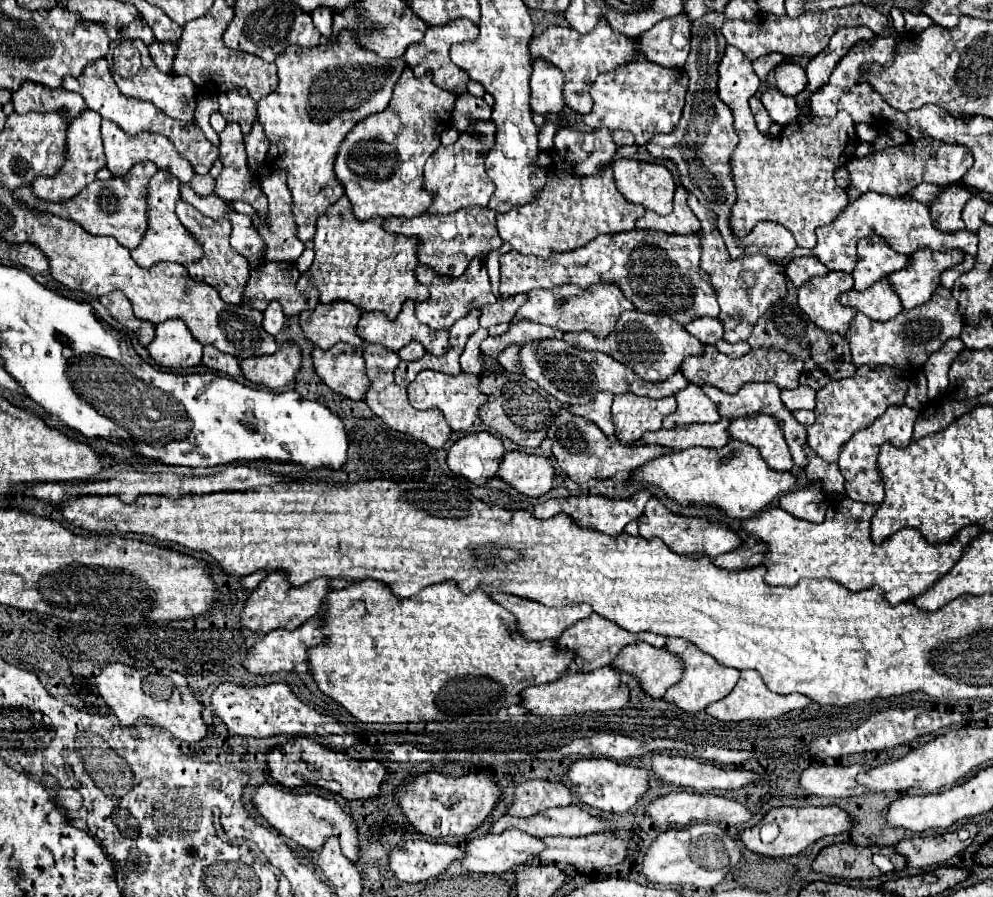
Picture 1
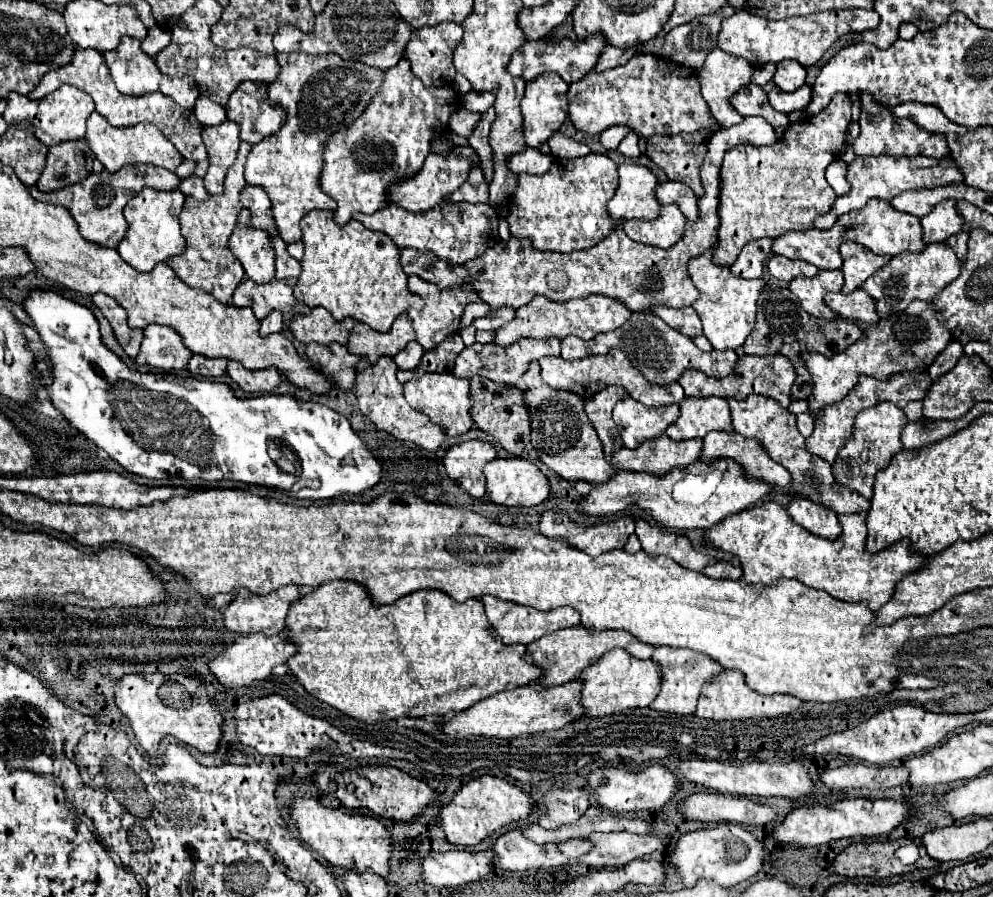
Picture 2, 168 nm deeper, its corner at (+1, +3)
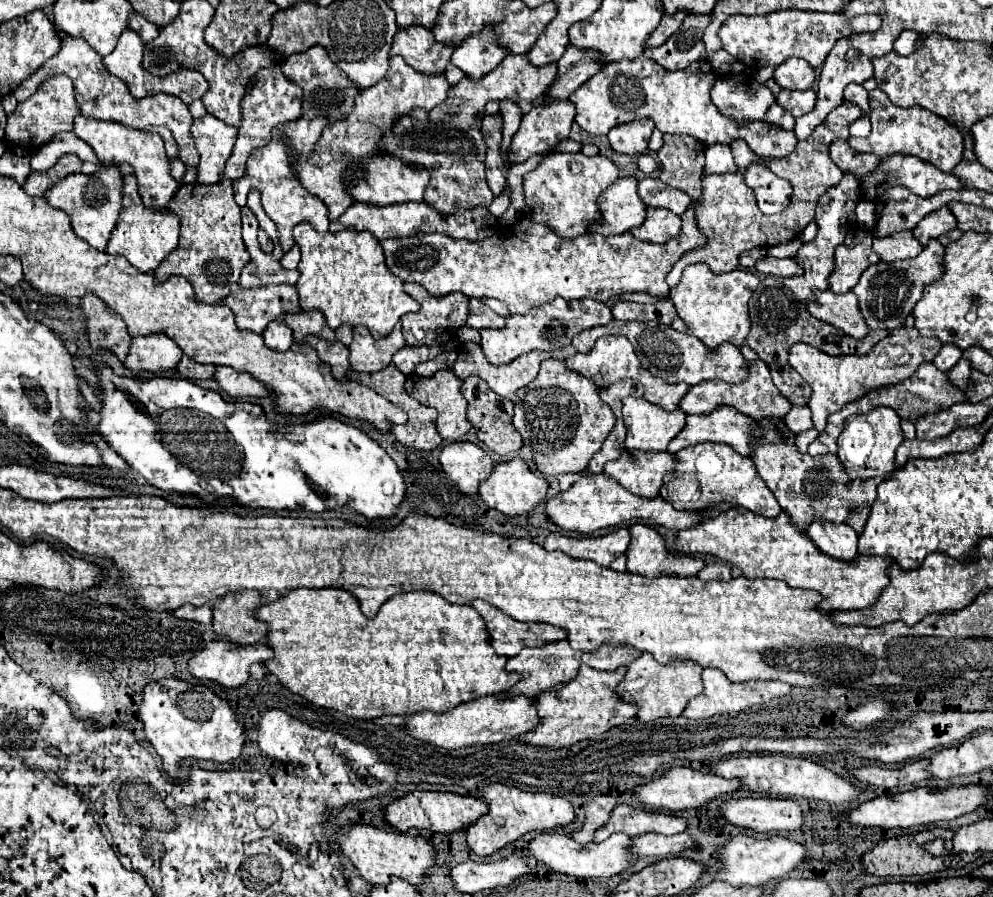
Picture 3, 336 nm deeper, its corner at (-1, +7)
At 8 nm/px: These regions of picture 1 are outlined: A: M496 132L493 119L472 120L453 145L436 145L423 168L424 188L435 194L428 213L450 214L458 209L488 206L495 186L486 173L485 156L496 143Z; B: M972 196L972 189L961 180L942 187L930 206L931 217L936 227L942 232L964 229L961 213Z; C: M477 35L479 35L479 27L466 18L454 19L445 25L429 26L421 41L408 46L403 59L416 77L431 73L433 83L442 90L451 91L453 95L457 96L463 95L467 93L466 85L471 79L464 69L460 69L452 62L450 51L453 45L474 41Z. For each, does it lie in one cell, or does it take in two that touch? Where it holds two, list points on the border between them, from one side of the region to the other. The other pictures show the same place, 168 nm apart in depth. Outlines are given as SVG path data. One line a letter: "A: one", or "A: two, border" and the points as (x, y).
A: one
B: one
C: one

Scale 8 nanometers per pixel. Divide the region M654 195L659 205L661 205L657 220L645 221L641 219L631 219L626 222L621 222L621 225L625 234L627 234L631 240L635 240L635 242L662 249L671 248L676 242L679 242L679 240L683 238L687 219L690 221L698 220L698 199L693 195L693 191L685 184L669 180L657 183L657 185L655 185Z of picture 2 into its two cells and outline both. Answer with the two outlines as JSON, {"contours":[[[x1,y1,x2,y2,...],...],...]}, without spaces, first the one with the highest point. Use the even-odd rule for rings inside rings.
{"contours":[[[669,180,657,183,654,195,659,205,676,204,679,211,690,221,698,220,698,199,685,184]],[[670,204,661,205,657,220,631,219,621,225,631,240,667,249,683,238,687,219,676,204]]]}

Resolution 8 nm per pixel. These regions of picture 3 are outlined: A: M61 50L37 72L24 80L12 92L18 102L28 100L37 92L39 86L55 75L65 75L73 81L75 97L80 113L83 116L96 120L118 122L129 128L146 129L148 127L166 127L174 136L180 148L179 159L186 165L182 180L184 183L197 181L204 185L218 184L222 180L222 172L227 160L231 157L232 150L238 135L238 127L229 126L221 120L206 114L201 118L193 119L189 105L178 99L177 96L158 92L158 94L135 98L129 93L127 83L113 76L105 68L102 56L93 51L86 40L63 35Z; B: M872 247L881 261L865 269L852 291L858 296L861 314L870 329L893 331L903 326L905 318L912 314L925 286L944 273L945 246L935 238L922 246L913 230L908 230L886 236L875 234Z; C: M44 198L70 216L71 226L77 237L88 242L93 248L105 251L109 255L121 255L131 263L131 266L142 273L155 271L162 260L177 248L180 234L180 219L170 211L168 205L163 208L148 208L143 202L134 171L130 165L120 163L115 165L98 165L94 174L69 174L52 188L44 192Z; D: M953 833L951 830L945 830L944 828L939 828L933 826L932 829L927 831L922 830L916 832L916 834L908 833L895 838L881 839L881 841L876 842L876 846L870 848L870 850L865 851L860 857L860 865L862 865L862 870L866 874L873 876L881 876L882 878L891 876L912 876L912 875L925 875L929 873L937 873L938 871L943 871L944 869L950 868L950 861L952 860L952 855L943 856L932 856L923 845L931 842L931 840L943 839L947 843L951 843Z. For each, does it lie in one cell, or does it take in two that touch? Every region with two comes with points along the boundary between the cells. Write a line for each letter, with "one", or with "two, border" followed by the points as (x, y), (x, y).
A: two, border (194, 119), (189, 130), (199, 156), (196, 165), (196, 180)
B: two, border (924, 246), (913, 257), (881, 261)
C: two, border (113, 165), (122, 173), (122, 206), (118, 213), (116, 224), (103, 248), (104, 250)
D: one

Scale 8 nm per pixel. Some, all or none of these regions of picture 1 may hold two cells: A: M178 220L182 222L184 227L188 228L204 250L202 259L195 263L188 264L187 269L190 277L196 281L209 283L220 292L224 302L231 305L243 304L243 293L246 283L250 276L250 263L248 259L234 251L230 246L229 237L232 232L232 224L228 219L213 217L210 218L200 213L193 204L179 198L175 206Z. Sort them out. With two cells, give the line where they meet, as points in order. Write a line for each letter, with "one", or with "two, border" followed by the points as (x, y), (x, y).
A: one

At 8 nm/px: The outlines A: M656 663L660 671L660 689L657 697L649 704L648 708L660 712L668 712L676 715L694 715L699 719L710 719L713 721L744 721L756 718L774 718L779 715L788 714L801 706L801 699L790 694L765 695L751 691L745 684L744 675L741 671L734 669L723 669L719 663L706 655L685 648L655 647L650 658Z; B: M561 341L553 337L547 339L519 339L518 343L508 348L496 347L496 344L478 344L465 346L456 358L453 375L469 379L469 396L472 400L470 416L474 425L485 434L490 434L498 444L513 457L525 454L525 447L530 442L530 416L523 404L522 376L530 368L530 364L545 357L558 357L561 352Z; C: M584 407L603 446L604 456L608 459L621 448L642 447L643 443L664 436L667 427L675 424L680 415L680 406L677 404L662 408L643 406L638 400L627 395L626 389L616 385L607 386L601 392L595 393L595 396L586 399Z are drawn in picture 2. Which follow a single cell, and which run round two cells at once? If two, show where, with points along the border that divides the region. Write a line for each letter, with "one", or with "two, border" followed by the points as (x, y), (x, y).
A: two, border (724, 669), (720, 670), (702, 687), (697, 698), (694, 714)
B: two, border (468, 378), (481, 375), (505, 389), (522, 390)
C: two, border (627, 395), (611, 410), (612, 420), (616, 425), (624, 446)

